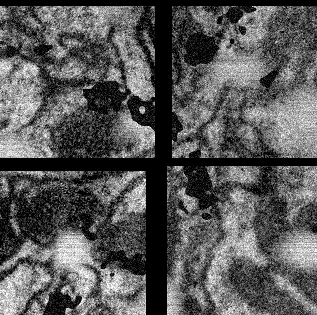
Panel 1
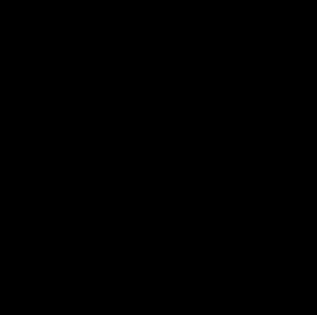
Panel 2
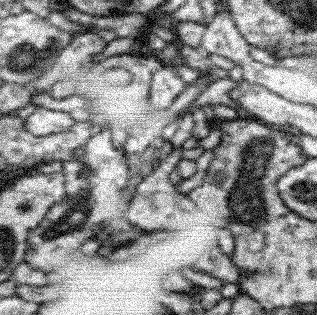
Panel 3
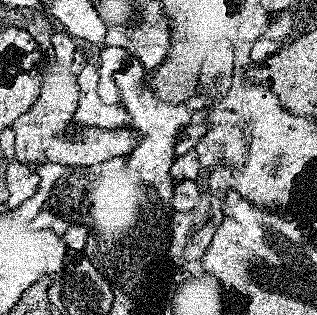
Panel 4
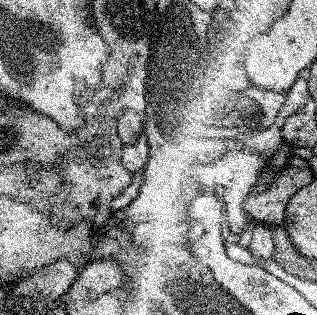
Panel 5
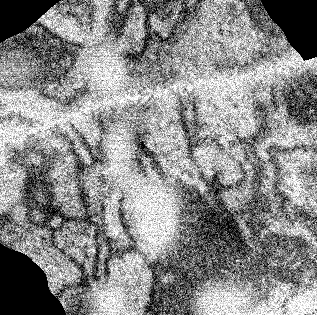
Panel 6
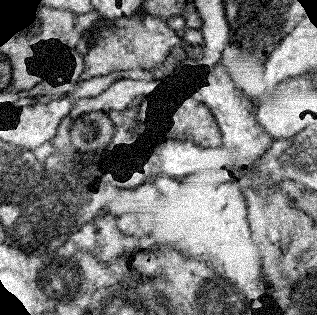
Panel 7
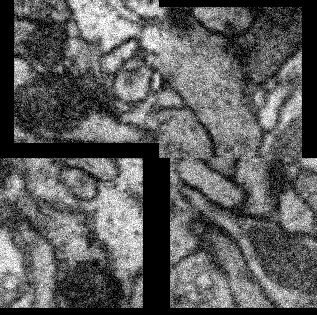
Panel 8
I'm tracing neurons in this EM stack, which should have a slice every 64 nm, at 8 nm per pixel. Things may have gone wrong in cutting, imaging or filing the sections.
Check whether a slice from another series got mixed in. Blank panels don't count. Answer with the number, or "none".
3

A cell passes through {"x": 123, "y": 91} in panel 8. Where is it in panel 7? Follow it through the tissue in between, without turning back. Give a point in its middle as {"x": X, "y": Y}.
{"x": 93, "y": 131}

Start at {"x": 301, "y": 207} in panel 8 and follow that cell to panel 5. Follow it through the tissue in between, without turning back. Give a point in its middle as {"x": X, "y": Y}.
{"x": 100, "y": 275}

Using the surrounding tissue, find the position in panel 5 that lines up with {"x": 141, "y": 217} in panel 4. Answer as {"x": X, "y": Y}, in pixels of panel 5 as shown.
{"x": 171, "y": 111}

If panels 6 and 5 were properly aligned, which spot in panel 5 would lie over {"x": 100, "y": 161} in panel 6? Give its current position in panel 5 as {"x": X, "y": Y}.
{"x": 222, "y": 178}

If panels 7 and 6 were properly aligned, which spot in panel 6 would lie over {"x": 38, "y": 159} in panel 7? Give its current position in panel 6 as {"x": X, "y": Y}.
{"x": 164, "y": 275}

